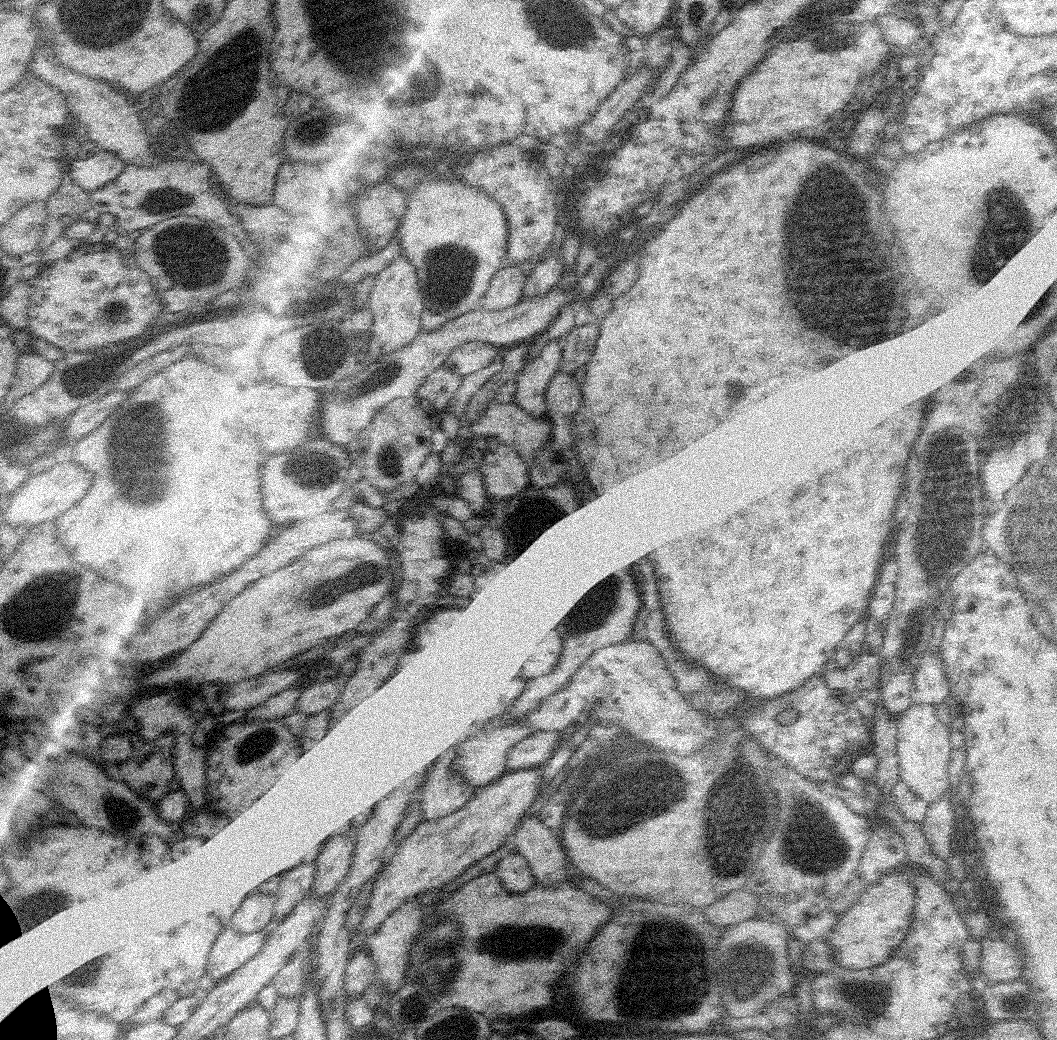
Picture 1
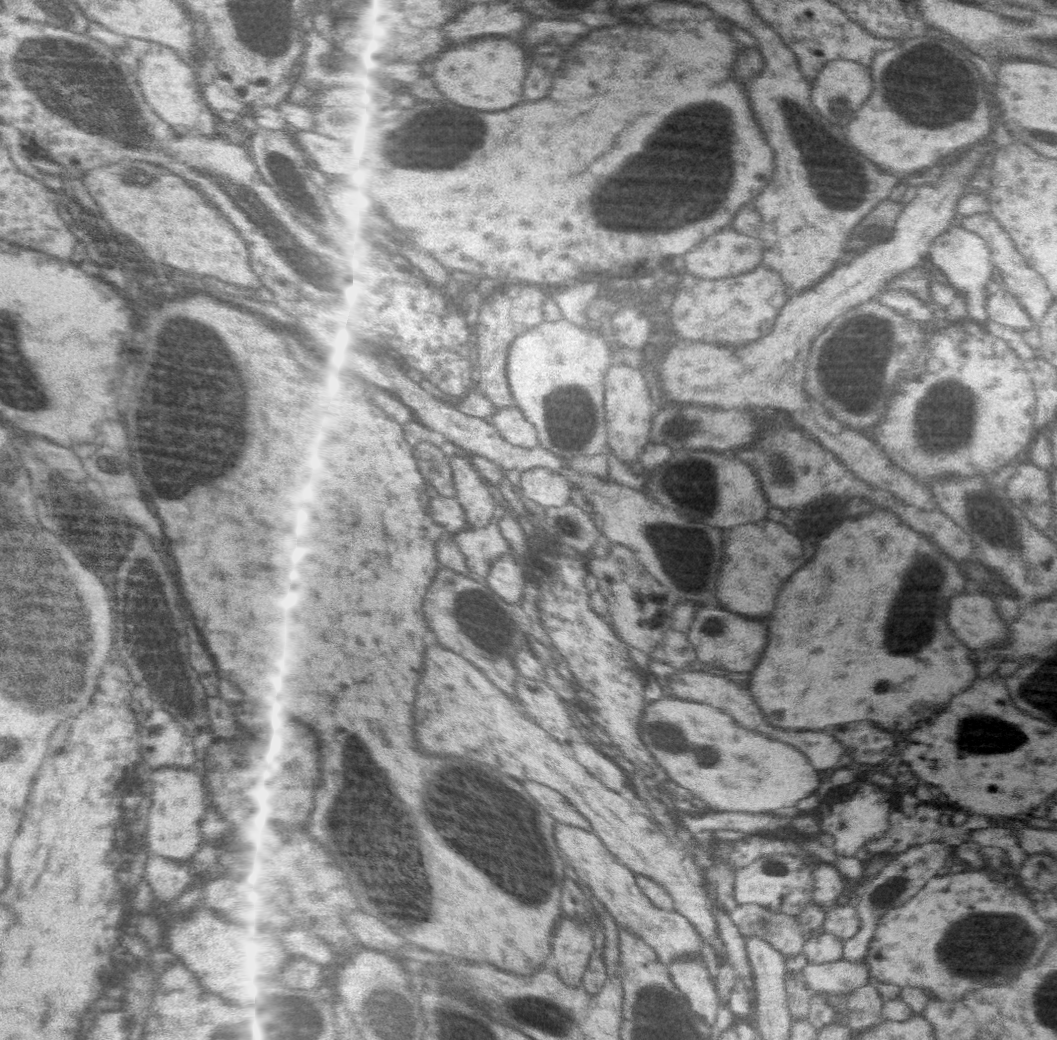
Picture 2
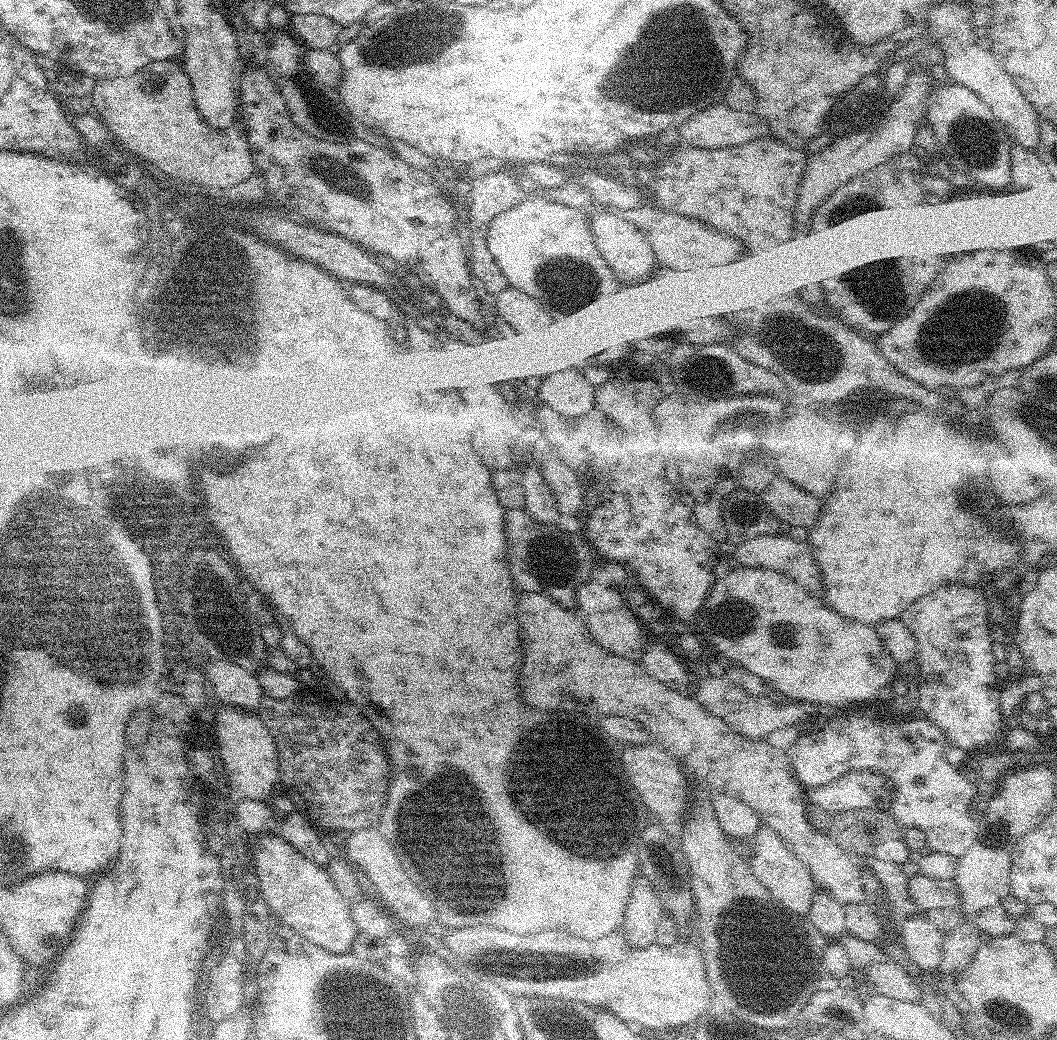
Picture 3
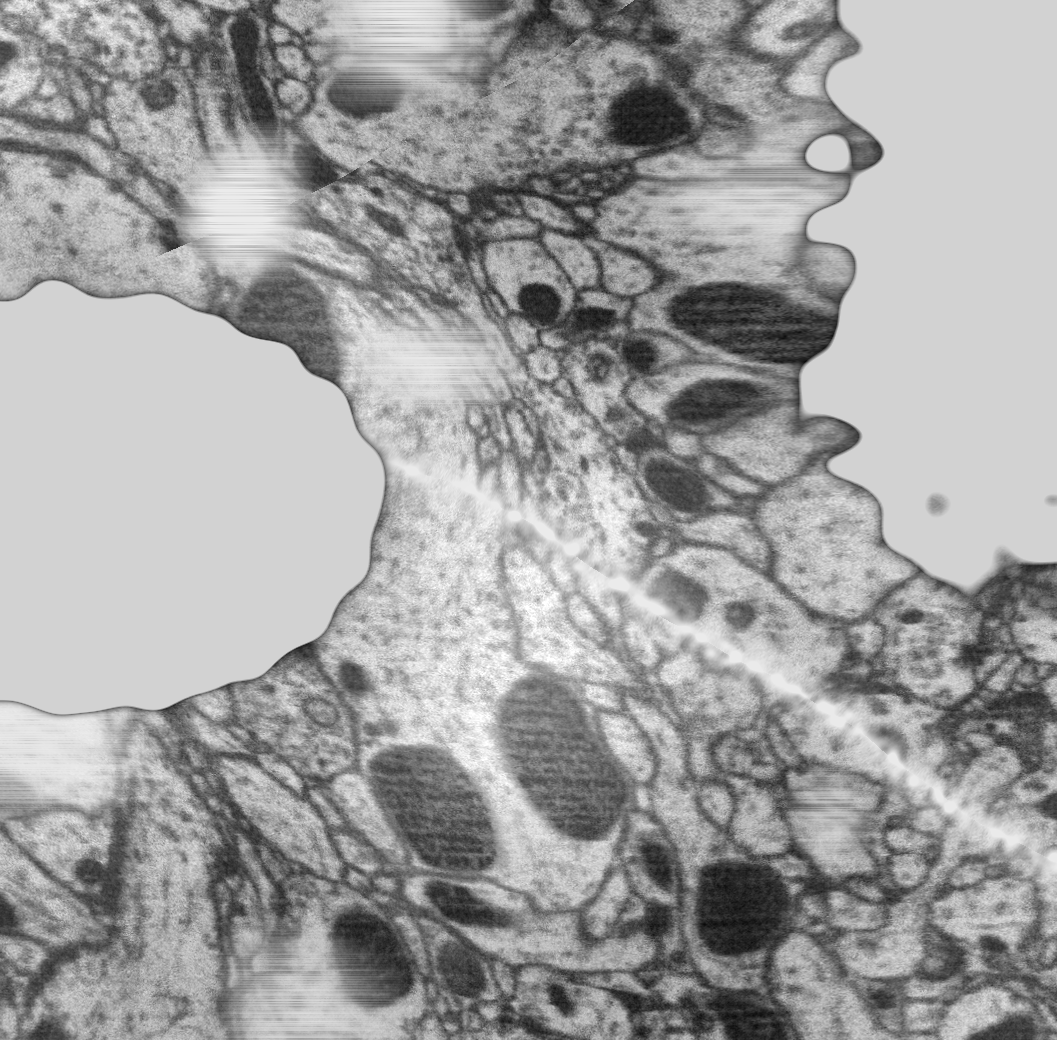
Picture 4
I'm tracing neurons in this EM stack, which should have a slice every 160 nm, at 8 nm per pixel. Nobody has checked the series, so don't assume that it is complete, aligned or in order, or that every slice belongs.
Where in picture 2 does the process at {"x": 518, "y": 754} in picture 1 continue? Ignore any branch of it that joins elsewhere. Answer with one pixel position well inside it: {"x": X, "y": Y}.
{"x": 561, "y": 810}

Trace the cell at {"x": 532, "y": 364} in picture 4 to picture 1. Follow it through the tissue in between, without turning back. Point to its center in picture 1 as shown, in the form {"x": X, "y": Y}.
{"x": 468, "y": 359}

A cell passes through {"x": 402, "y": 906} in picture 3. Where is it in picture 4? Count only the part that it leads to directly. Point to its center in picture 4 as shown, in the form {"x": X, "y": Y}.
{"x": 355, "y": 798}

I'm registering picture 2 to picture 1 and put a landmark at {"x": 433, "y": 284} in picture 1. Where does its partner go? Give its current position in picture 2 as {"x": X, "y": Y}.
{"x": 591, "y": 424}

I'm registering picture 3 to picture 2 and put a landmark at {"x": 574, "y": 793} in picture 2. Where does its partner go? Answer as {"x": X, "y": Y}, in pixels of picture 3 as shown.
{"x": 650, "y": 719}

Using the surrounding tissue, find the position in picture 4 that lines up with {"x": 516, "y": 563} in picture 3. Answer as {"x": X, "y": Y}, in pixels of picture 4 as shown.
{"x": 511, "y": 539}

